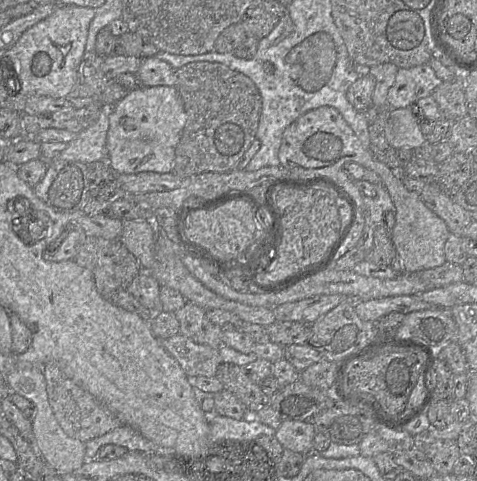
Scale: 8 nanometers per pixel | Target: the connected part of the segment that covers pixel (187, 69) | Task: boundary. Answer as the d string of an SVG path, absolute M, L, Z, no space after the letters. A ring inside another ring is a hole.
M193 62L176 70L176 85L184 110L186 124L175 150L172 172L189 179L205 172L227 173L236 170L236 165L256 139L262 102L254 83L245 75L215 62Z

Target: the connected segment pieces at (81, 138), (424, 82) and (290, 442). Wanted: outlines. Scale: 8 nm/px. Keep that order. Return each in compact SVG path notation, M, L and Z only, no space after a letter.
M104 105L98 120L67 144L56 159L92 165L107 161L107 135L114 105Z
M427 63L399 68L394 84L387 93L387 105L391 109L409 107L419 99L431 95L442 82Z
M282 421L276 430L275 438L286 450L308 455L313 448L315 428L310 421Z

